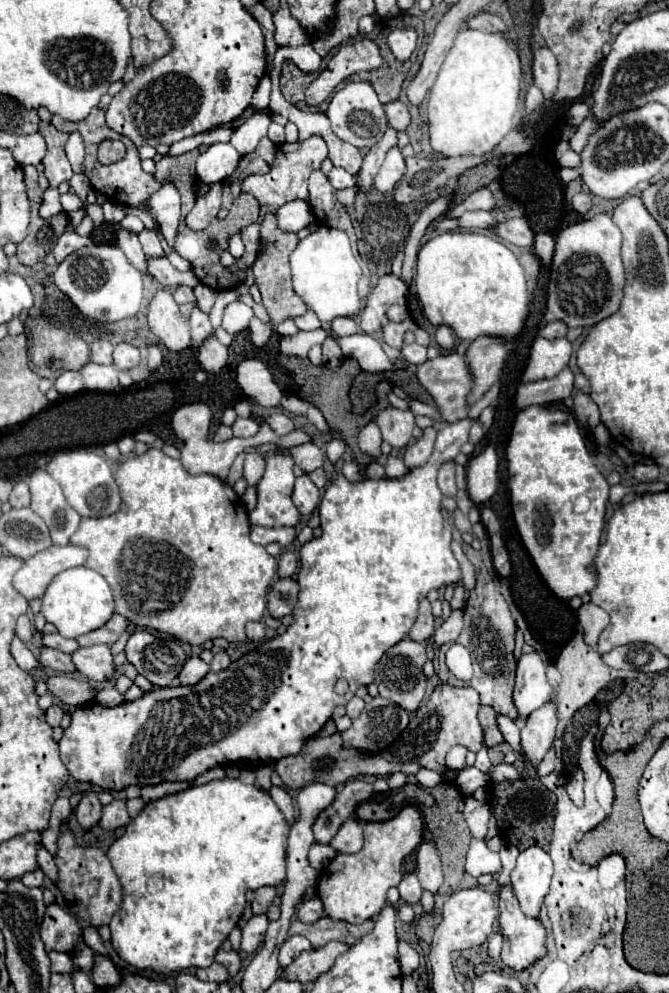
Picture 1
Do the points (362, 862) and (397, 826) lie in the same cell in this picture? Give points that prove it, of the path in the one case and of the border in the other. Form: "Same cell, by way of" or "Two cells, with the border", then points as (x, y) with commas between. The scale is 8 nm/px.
Same cell, by way of (389, 842)

